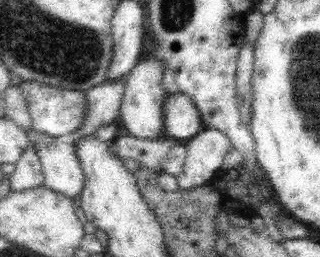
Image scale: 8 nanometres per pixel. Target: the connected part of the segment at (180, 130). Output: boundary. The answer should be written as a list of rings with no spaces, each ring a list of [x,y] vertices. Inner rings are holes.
[[[181,92],[166,97],[164,106],[165,137],[184,142],[199,134],[205,127],[195,103]]]

